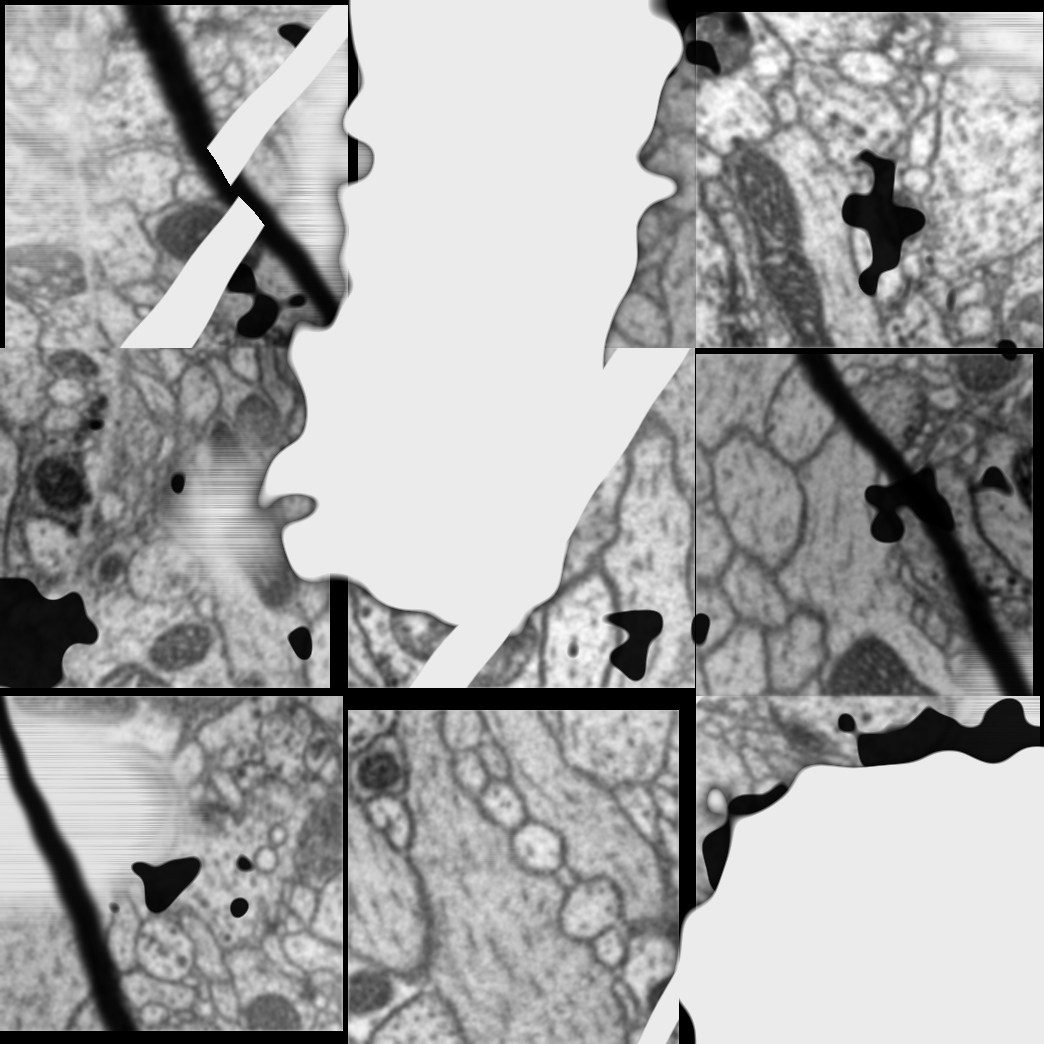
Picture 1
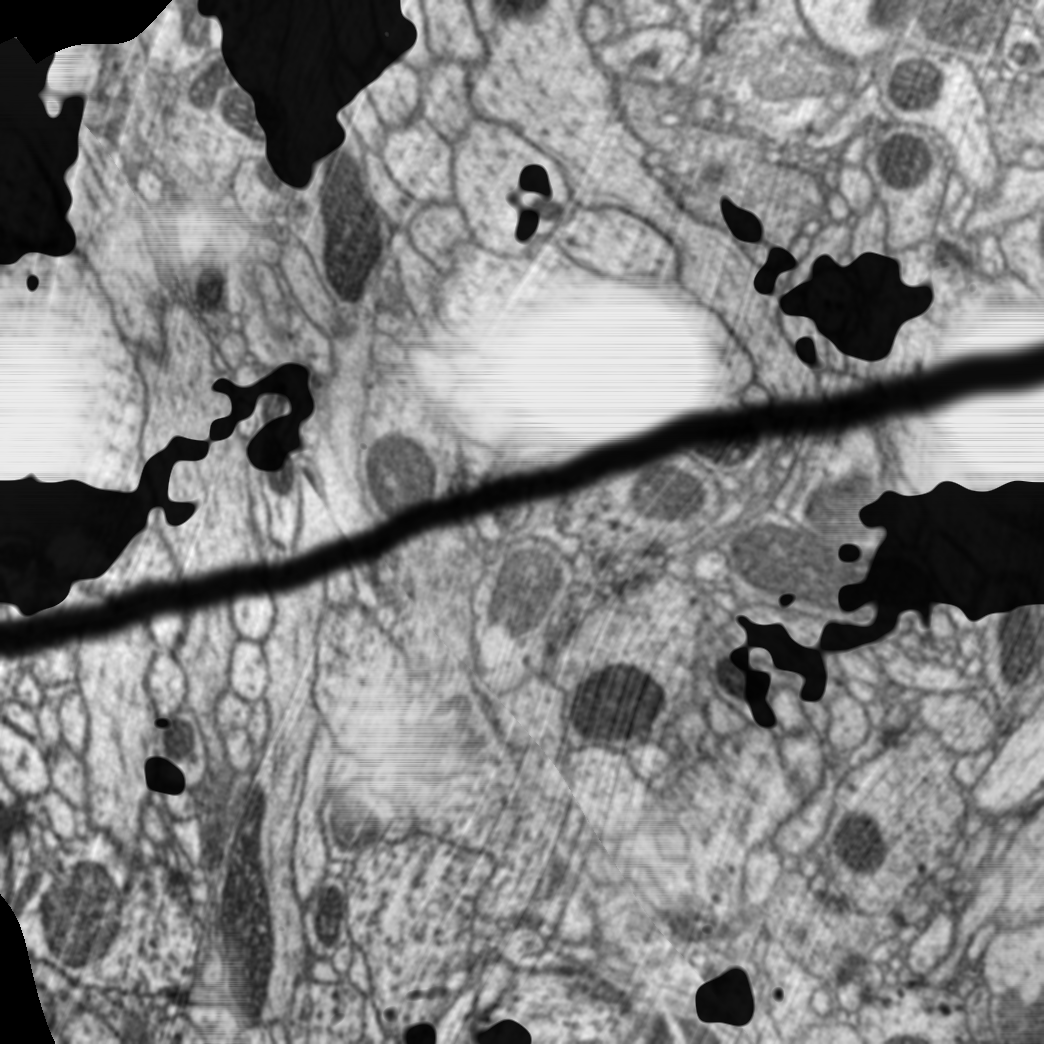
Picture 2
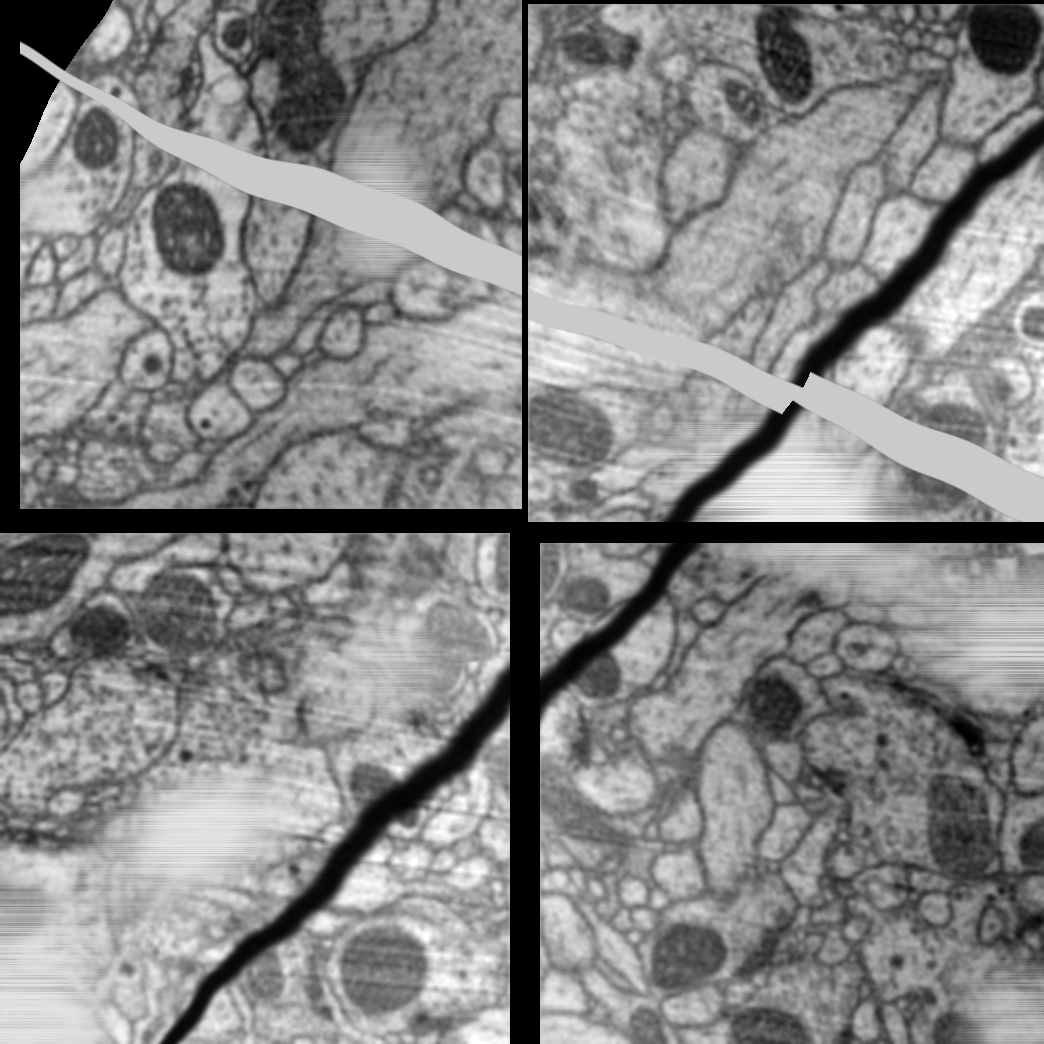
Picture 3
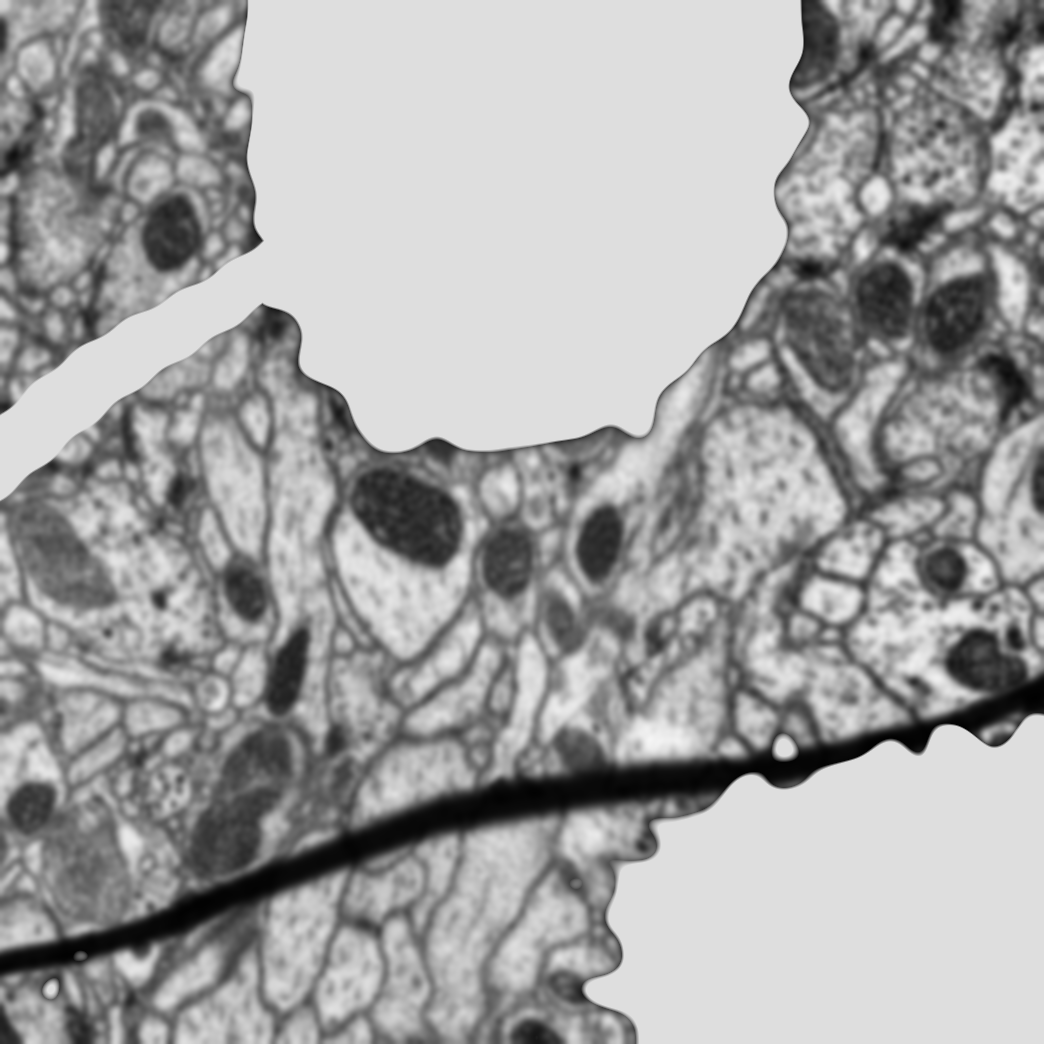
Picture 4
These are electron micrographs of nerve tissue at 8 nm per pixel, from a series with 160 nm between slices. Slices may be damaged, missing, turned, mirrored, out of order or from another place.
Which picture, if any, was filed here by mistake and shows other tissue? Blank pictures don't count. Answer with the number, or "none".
none

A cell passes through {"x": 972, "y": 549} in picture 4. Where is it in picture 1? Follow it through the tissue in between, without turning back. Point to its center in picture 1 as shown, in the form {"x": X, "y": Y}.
{"x": 391, "y": 816}

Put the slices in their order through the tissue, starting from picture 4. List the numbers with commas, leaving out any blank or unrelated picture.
4, 3, 2, 1

